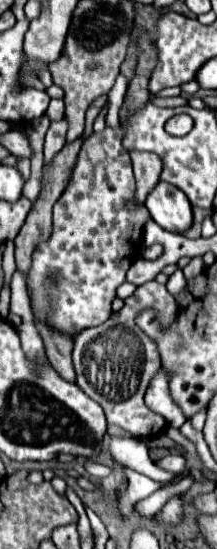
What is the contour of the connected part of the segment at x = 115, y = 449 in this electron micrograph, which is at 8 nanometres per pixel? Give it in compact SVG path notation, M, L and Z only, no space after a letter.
M111 437L110 452L113 459L117 463L121 463L123 467L131 467L132 470L137 471L147 477L151 477L153 481L175 481L177 475L159 469L151 457L149 457L149 447L145 443L141 443L139 439L134 438L116 438Z

